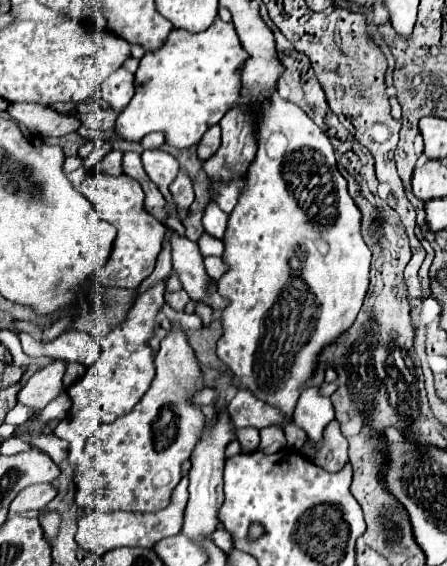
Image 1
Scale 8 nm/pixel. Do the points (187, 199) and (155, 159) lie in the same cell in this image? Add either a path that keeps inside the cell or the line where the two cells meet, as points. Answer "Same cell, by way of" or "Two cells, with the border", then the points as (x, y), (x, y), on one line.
Two cells, with the border (174, 205), (174, 199), (170, 192), (170, 186), (171, 183), (173, 183), (173, 181), (176, 179), (176, 176), (178, 175), (178, 172), (180, 170)

